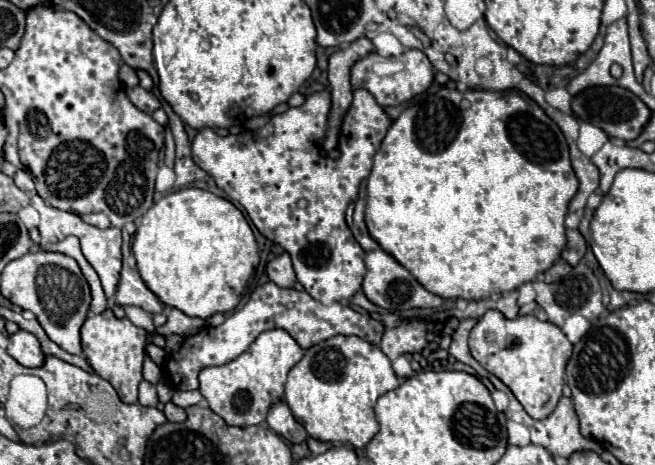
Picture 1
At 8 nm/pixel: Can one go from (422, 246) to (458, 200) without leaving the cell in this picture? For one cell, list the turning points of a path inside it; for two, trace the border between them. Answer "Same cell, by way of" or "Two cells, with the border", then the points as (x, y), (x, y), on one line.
Same cell, by way of (426, 242), (444, 234), (446, 212)

